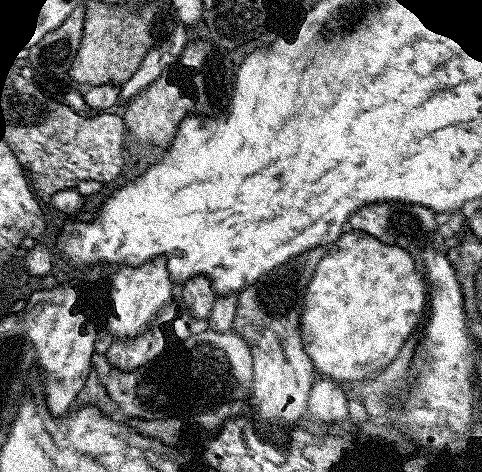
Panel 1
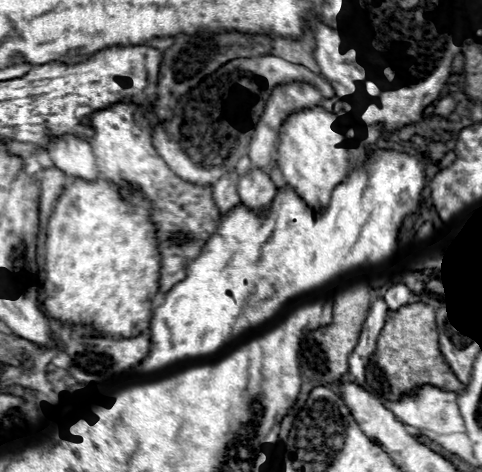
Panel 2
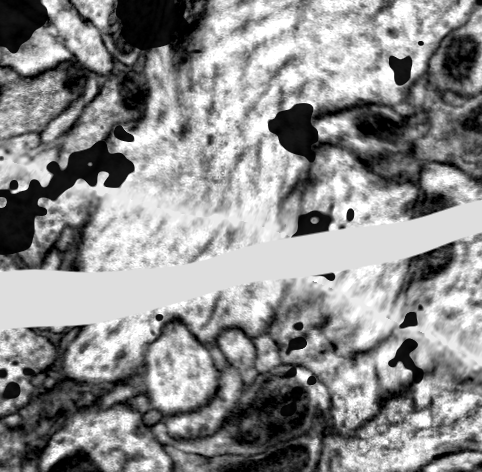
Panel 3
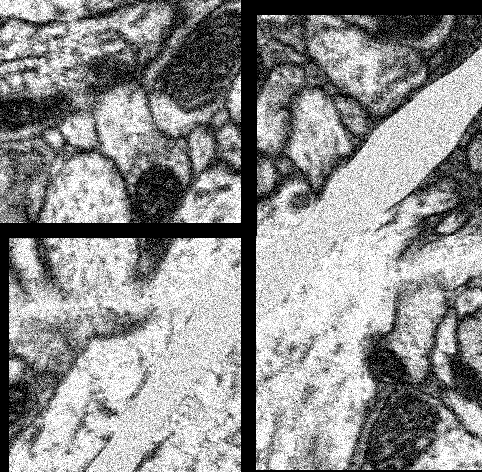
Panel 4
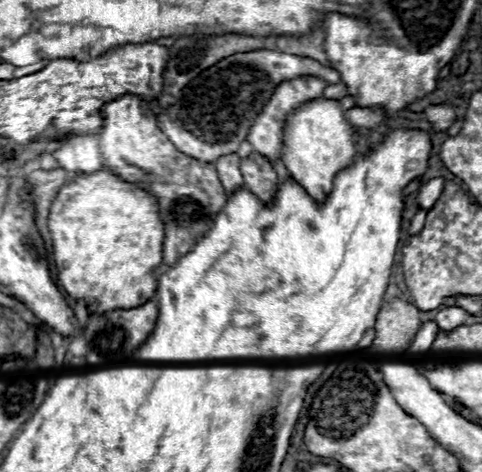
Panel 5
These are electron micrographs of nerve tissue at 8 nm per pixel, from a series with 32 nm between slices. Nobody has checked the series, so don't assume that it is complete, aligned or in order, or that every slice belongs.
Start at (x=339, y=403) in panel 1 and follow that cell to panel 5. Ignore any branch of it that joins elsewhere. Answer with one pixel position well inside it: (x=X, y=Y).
(x=79, y=155)

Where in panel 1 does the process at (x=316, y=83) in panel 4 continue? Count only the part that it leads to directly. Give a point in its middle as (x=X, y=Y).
(x=103, y=341)

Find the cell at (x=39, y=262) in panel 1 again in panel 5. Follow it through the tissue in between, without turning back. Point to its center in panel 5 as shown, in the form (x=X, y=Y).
(x=442, y=117)

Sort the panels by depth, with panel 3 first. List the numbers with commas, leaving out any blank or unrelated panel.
3, 2, 5, 1, 4

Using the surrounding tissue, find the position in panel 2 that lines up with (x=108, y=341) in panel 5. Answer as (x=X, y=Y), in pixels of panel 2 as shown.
(x=95, y=364)

